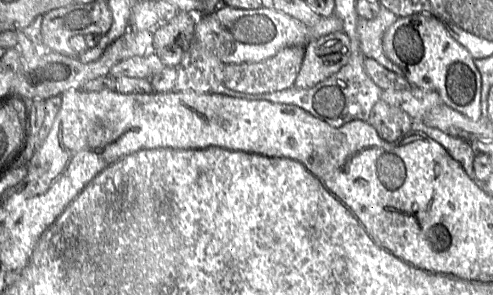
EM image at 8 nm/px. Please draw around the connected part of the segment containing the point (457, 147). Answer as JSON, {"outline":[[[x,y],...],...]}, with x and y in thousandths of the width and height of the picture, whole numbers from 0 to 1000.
{"outline":[[[838,410],[834,447],[860,451],[888,481],[921,542],[937,559],[947,593],[961,607],[959,546],[966,512],[947,475],[917,464],[888,437],[868,431],[852,410]]]}

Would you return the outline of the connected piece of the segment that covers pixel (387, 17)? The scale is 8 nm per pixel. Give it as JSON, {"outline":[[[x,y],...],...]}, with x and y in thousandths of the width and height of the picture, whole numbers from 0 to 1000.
{"outline":[[[781,24],[757,64],[730,61],[724,75],[724,112],[730,163],[742,197],[755,197],[787,237],[815,258],[813,241],[781,186],[775,129],[781,105],[803,71],[807,54]]]}

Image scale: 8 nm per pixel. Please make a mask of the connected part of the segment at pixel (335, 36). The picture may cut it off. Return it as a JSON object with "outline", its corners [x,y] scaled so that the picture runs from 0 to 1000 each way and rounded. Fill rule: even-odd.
{"outline":[[[696,105],[633,132],[617,156],[611,227],[596,278],[604,302],[625,302],[688,241],[710,193],[710,136]]]}

